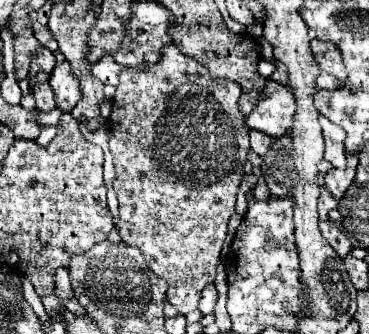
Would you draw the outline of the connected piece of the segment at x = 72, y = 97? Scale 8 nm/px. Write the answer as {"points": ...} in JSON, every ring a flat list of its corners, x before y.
{"points":[[68,61,56,63,56,67,50,75,50,85,54,89,58,109,70,113,74,109,74,105,80,101,82,93,80,93,80,79,76,77,76,73,72,73]]}

